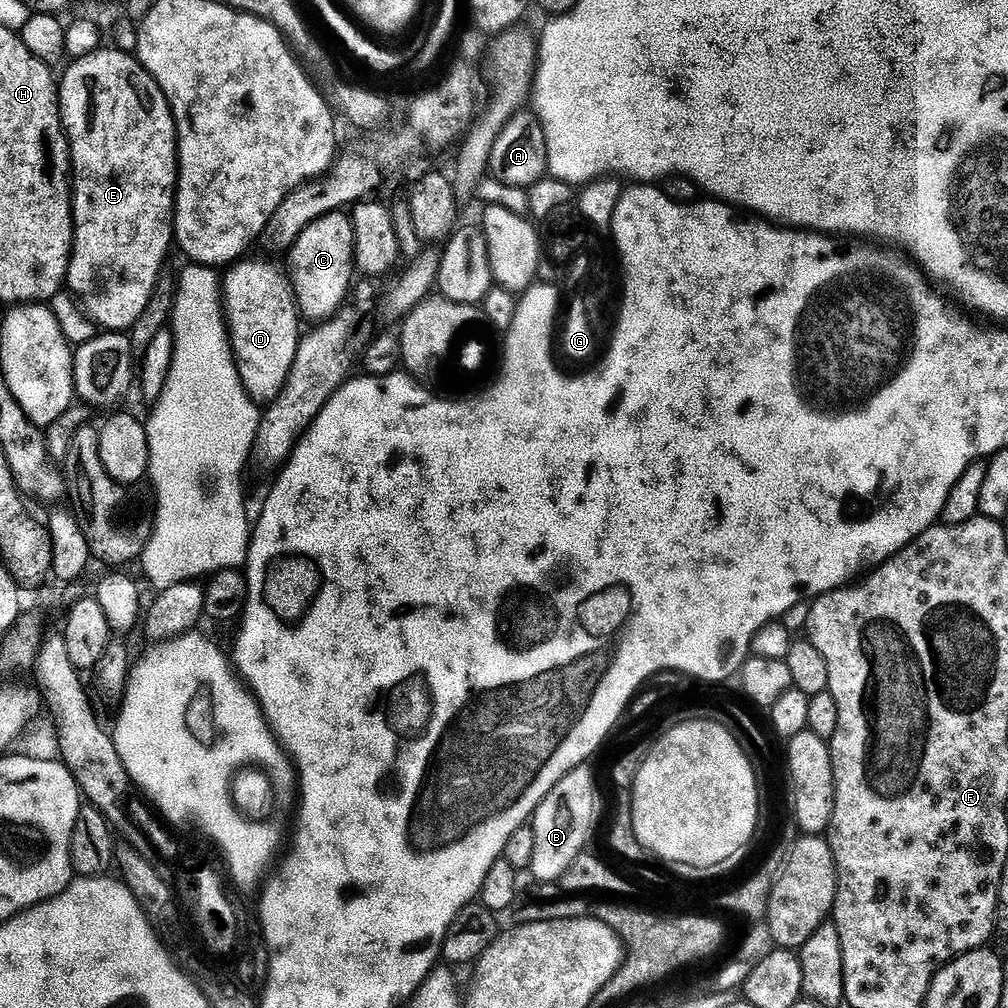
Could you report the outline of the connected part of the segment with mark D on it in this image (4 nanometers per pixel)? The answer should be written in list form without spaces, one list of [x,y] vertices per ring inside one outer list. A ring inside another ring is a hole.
[[[241,259],[227,269],[222,276],[222,309],[232,342],[232,355],[236,358],[236,369],[242,386],[257,406],[267,406],[278,398],[290,366],[294,366],[296,351],[302,335],[302,317],[296,307],[296,291],[292,288],[289,273],[268,260]]]

